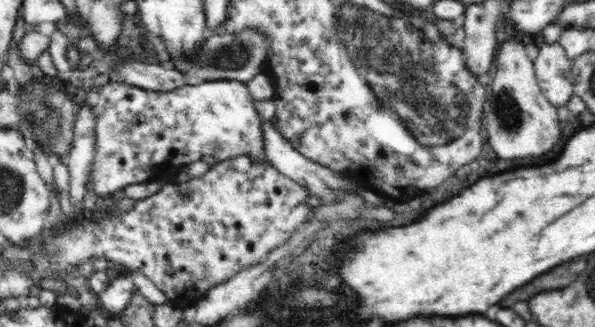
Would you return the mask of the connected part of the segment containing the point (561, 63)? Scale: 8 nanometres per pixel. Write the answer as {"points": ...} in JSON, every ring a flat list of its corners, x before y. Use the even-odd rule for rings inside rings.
{"points":[[559,42,538,44,538,56,533,69,538,86,544,96,556,107,566,106,573,95,571,81,571,60,566,56,564,47]]}

